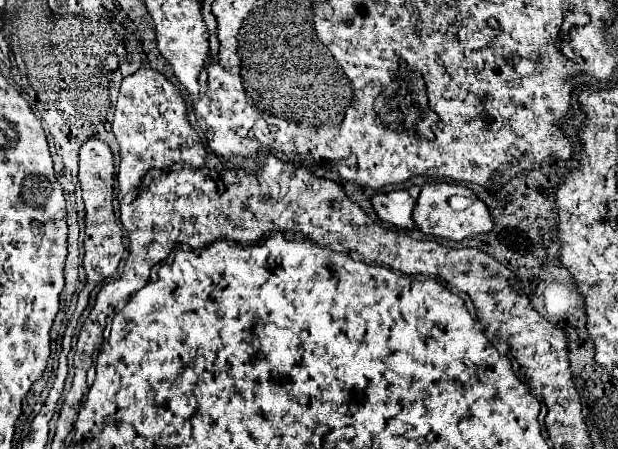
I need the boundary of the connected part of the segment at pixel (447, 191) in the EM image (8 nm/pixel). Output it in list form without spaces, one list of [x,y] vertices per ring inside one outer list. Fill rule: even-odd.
[[[426,183],[420,191],[420,197],[418,197],[418,203],[414,207],[414,223],[420,231],[428,233],[428,235],[436,235],[436,237],[446,237],[446,239],[454,239],[454,241],[462,241],[470,235],[480,235],[480,233],[488,233],[492,229],[492,217],[490,217],[490,211],[488,207],[476,197],[476,195],[470,195],[468,193],[470,187],[466,185],[456,185],[456,183]],[[452,195],[464,195],[464,197],[470,197],[472,203],[462,209],[462,211],[456,211],[450,207],[448,199]]]

